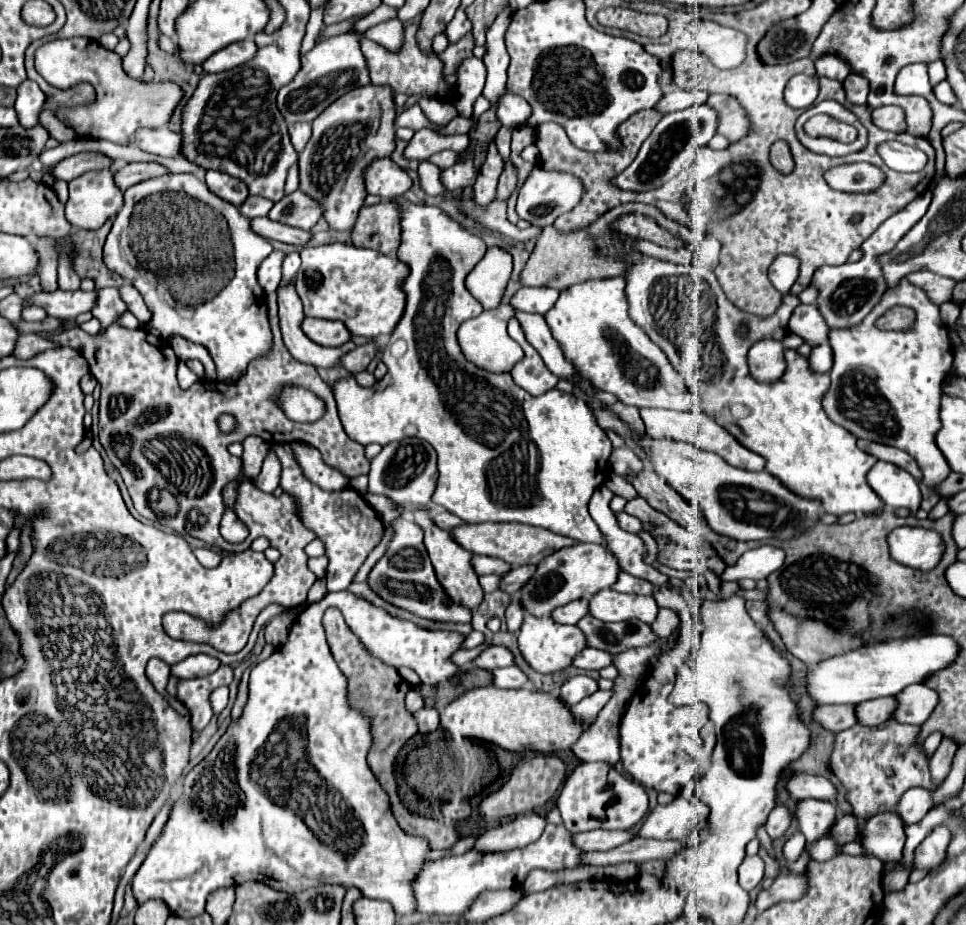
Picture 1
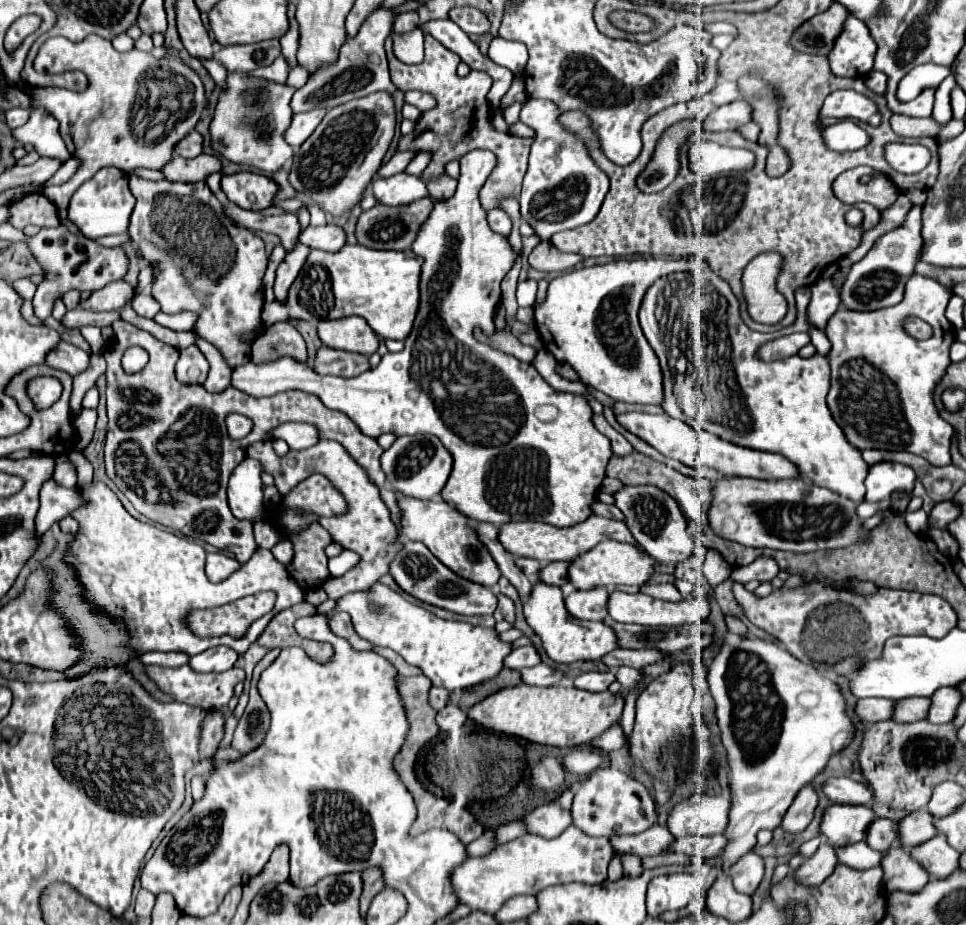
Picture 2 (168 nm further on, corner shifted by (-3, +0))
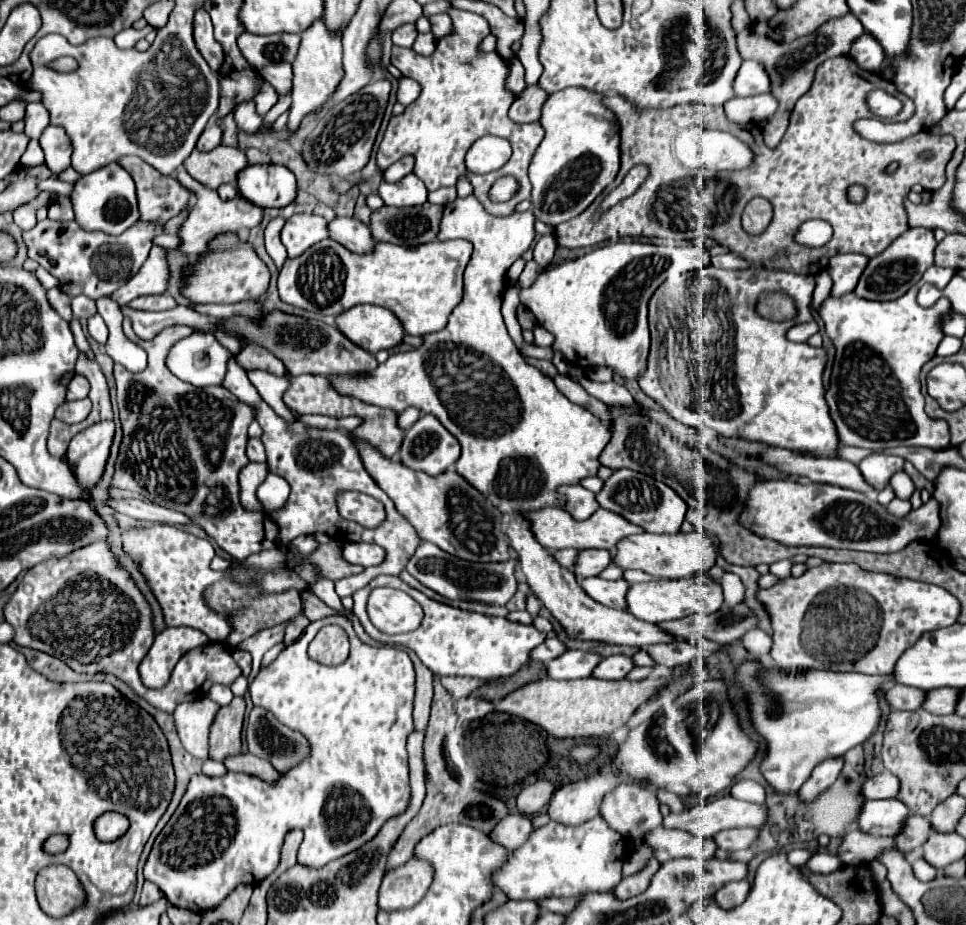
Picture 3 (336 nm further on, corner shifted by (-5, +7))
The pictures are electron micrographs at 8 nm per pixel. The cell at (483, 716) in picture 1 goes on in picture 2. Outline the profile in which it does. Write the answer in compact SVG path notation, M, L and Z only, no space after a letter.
M518 684L512 688L504 688L472 706L468 710L468 718L476 720L484 728L492 728L510 736L520 736L536 744L572 748L588 744L602 732L612 728L616 720L622 716L622 708L624 698L612 692L586 692L574 686L538 688Z

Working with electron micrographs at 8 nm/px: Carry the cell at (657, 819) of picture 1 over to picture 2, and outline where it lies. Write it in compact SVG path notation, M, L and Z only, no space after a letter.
M692 796L676 804L668 816L668 828L682 836L714 836L728 826L728 796Z

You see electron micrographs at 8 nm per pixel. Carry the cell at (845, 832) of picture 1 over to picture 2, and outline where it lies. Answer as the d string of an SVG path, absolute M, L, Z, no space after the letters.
M878 818L872 822L868 828L868 846L880 852L888 852L896 842L898 842L898 822L888 820L888 818Z

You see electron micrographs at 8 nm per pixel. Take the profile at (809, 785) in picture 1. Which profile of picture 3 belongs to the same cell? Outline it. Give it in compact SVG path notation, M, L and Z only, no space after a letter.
M884 771L884 773L868 779L862 785L862 795L866 799L890 799L890 797L896 797L896 793L900 789L898 785L900 785L900 781L892 773Z

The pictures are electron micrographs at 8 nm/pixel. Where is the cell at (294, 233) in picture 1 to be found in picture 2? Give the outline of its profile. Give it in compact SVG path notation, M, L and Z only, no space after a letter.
M326 224L326 226L308 226L300 234L300 242L304 242L310 248L320 248L328 252L338 252L346 246L346 232L338 224Z

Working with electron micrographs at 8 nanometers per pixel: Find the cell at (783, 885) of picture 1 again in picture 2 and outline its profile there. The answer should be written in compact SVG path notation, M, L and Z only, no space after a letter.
M822 844L816 850L816 854L806 858L806 862L796 870L796 878L800 878L800 882L804 882L806 886L816 886L832 874L836 864L838 864L836 848L830 844Z

